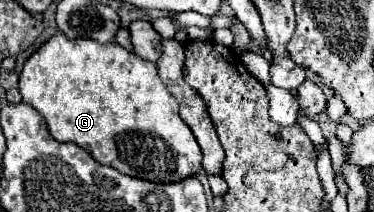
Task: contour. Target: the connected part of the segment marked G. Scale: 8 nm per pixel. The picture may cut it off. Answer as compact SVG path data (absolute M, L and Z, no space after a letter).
M56 33L24 63L18 87L22 99L46 119L48 131L56 141L80 145L100 165L152 183L176 183L198 175L202 169L200 145L190 127L180 119L178 101L160 81L156 65L132 55L118 43L100 45L92 39L70 41L62 33Z

